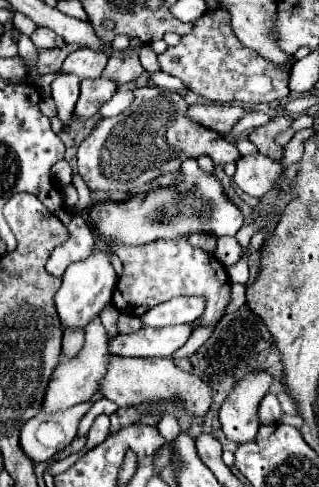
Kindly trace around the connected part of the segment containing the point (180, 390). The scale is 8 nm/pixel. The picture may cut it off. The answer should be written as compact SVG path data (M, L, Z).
M111 354L107 372L99 382L99 392L123 408L163 398L179 398L185 404L187 412L193 416L203 416L211 404L209 386L199 380L199 376L179 370L171 358L123 358Z

